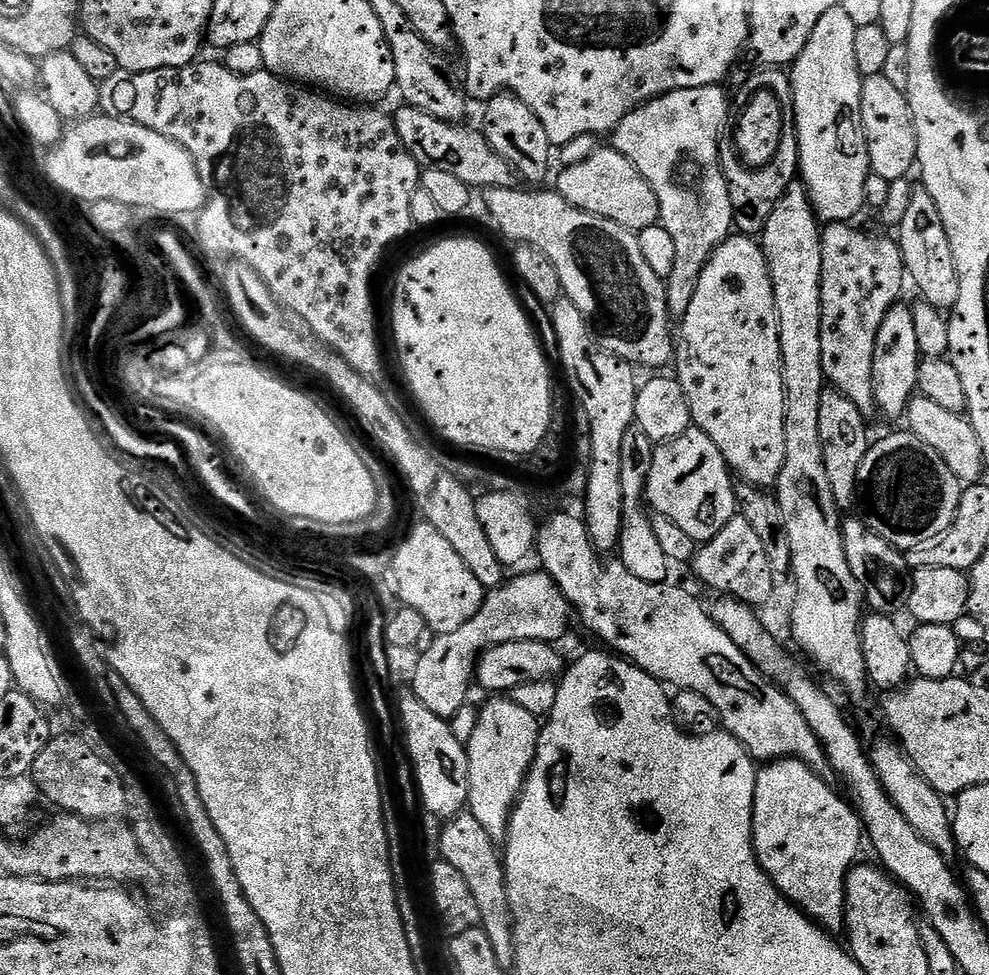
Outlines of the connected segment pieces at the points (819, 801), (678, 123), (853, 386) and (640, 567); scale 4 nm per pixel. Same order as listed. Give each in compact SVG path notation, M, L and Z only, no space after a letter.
M801 760L765 763L756 773L752 845L777 890L821 928L840 934L845 931L844 882L858 860L862 825L855 807L824 779Z
M711 84L655 96L640 108L626 114L626 118L622 118L610 136L611 147L624 155L638 170L638 174L650 182L650 190L654 190L660 207L659 223L670 230L674 238L674 270L666 277L666 302L674 318L683 318L686 310L690 310L690 302L694 298L694 290L698 290L698 278L702 278L706 262L716 247L734 232L732 199L724 172L720 168L720 131L728 120L728 96L724 90L723 87Z
M832 222L823 229L822 242L822 370L825 381L836 391L846 394L854 406L866 418L876 412L876 399L872 389L872 363L874 362L874 338L878 338L878 326L882 318L901 299L900 291L906 285L904 259L899 243L888 236L875 236L852 228L848 222Z
M633 426L626 434L626 438L622 438L621 477L624 501L622 502L622 530L618 545L618 559L626 566L626 570L630 570L630 574L634 574L634 578L642 578L642 582L662 584L669 579L670 562L666 554L662 554L662 546L658 538L654 538L652 516L645 504L653 451L652 440L646 438L641 428Z

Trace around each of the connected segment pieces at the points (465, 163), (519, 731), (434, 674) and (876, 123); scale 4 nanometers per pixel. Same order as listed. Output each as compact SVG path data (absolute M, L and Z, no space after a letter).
M400 106L394 112L398 138L402 138L402 146L420 165L428 165L438 170L446 170L454 174L460 181L466 182L473 190L490 188L515 188L518 177L512 167L490 146L483 131L463 128L465 125L451 120L439 120L417 108Z
M492 698L485 708L479 709L479 716L474 730L467 742L468 749L468 802L467 811L471 812L478 823L486 829L486 834L494 841L503 841L508 835L508 822L512 816L512 810L520 798L520 791L524 789L524 783L528 777L528 771L538 750L540 741L541 721L529 710L518 706L511 698Z
M535 571L514 578L509 577L500 586L489 589L485 593L483 605L474 618L460 626L458 630L451 631L450 634L438 634L434 645L421 654L410 688L422 704L433 710L438 717L450 720L468 702L468 690L470 686L472 687L476 662L484 650L512 641L541 640L544 643L556 644L565 636L568 622L570 618L572 619L571 605L547 572Z
M883 76L863 77L862 86L862 126L868 143L871 173L893 181L917 167L916 151L918 138L912 111L908 105L908 94L902 93Z

